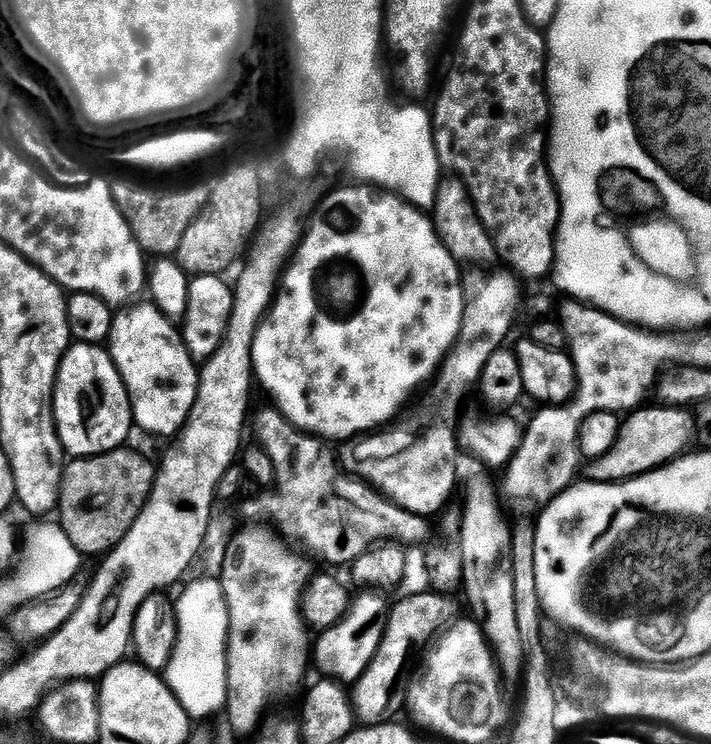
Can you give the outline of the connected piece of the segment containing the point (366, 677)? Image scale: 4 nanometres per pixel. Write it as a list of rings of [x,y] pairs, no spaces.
[[[431,590],[423,591],[391,605],[386,630],[378,646],[378,654],[374,654],[370,666],[366,666],[362,678],[358,678],[351,689],[352,711],[355,712],[361,725],[383,724],[389,719],[388,711],[392,708],[396,687],[399,686],[400,679],[408,668],[408,659],[411,658],[412,651],[422,647],[428,639],[431,641],[453,619],[451,604],[453,601],[449,597]]]

